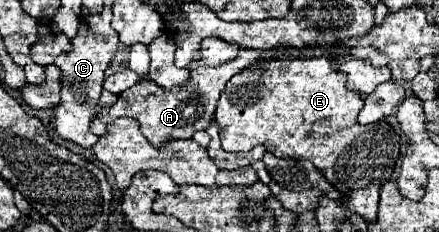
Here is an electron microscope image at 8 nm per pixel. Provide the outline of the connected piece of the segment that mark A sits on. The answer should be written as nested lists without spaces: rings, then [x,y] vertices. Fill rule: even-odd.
[[[241,47],[239,55],[233,59],[233,63],[223,63],[219,67],[197,67],[197,69],[191,71],[185,85],[173,87],[173,89],[163,89],[157,83],[153,83],[149,79],[149,75],[145,75],[145,77],[141,77],[139,83],[135,83],[135,87],[121,93],[117,97],[117,103],[111,109],[103,109],[101,115],[93,119],[91,131],[95,135],[103,137],[107,133],[107,125],[113,119],[117,119],[117,117],[135,117],[141,125],[141,133],[155,147],[159,147],[161,143],[165,143],[169,139],[191,139],[193,133],[205,131],[211,125],[217,101],[219,101],[219,93],[223,91],[225,83],[235,73],[243,71],[245,67],[251,67],[255,61],[267,59],[267,57],[277,57],[279,49],[285,49],[285,47],[275,47],[271,51],[255,51],[255,49],[243,49]]]

